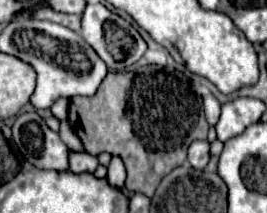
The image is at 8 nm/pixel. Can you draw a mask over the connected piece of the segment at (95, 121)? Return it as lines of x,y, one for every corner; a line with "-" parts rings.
144,65
136,73
110,71
96,95
70,99
68,123
90,155
102,151
120,155
128,171
126,189
148,197
154,195
164,175
186,161
190,143
206,139
208,135
200,95
196,95
186,81
154,65

